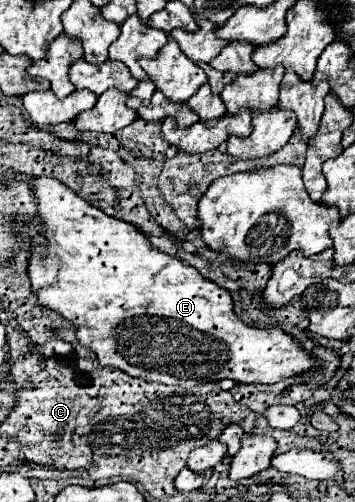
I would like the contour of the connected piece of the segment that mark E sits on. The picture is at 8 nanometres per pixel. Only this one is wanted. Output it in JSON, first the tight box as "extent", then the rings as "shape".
{"extent":[22,176,314,388],"shape":[[[22,176],[22,180],[30,186],[34,198],[38,202],[36,218],[42,222],[44,238],[46,238],[44,244],[34,244],[30,238],[24,238],[24,242],[30,244],[30,250],[32,250],[32,254],[28,258],[28,276],[30,276],[32,292],[36,294],[40,306],[46,306],[46,308],[62,314],[76,328],[76,340],[82,346],[90,348],[96,354],[96,358],[100,358],[100,366],[118,368],[118,370],[122,370],[130,376],[142,378],[146,382],[158,382],[158,384],[168,384],[168,386],[184,386],[184,388],[190,388],[190,386],[196,386],[196,384],[206,384],[206,382],[216,382],[216,380],[224,380],[224,378],[230,378],[230,380],[242,382],[242,384],[274,384],[282,378],[302,374],[302,372],[306,372],[314,366],[314,360],[302,350],[302,346],[294,338],[284,334],[280,328],[250,328],[250,326],[242,324],[234,314],[232,296],[230,296],[228,290],[224,290],[224,288],[216,286],[214,282],[202,278],[202,274],[196,268],[184,264],[182,260],[160,252],[156,246],[152,246],[148,242],[148,238],[140,230],[136,230],[136,226],[104,214],[100,208],[94,208],[92,204],[84,202],[74,190],[70,190],[68,186],[64,186],[60,180],[56,180],[52,176],[40,176],[40,178]]]}

